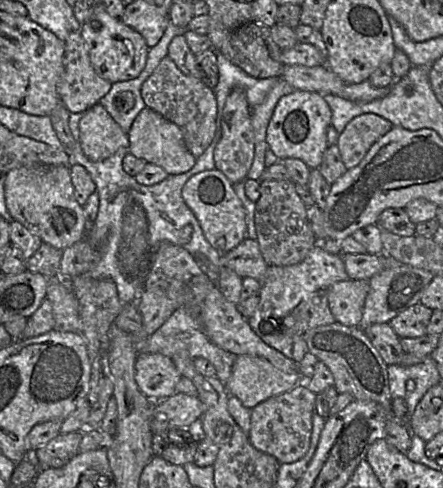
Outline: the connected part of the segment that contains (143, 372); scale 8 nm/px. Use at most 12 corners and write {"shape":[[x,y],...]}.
{"shape":[[137,353],[135,380],[158,402],[181,377],[169,357]]}

